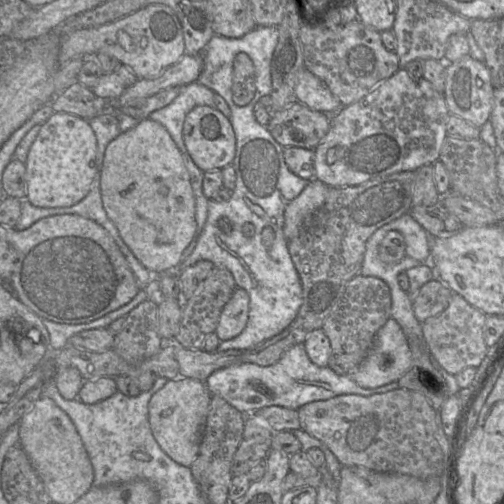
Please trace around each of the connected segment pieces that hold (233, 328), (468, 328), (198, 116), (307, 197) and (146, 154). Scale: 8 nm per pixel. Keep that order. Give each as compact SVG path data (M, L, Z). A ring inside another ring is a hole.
M237 287L220 314L215 330L220 341L233 339L242 333L248 322L249 303L248 293Z
M452 293L449 306L422 323L424 340L431 356L450 374L456 375L467 367L478 368L488 356L489 348L483 337L486 316L462 296Z
M196 106L185 117L183 140L186 149L203 172L222 170L232 164L236 152L236 138L230 120L216 108Z
M313 179L299 196L287 204L284 214L284 236L287 241L298 236L307 218L323 206L328 188L320 180Z
M143 119L108 144L101 169L100 191L107 216L131 252L152 275L165 273L181 262L182 253L196 231L196 203L182 154L163 125Z

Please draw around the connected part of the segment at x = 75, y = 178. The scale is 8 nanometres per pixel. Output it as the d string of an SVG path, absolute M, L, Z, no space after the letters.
M54 112L44 122L26 159L26 200L41 208L70 207L90 191L98 171L97 140L89 124L76 115Z

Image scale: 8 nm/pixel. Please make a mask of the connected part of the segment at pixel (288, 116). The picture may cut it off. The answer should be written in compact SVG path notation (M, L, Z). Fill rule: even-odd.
M297 102L272 114L267 128L283 147L315 149L329 131L331 115Z

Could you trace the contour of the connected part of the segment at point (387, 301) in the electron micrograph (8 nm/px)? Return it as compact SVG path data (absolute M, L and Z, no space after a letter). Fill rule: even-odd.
M357 275L351 279L334 310L321 327L330 341L328 367L338 375L353 374L366 359L377 332L391 318L391 294L388 285L376 277Z

